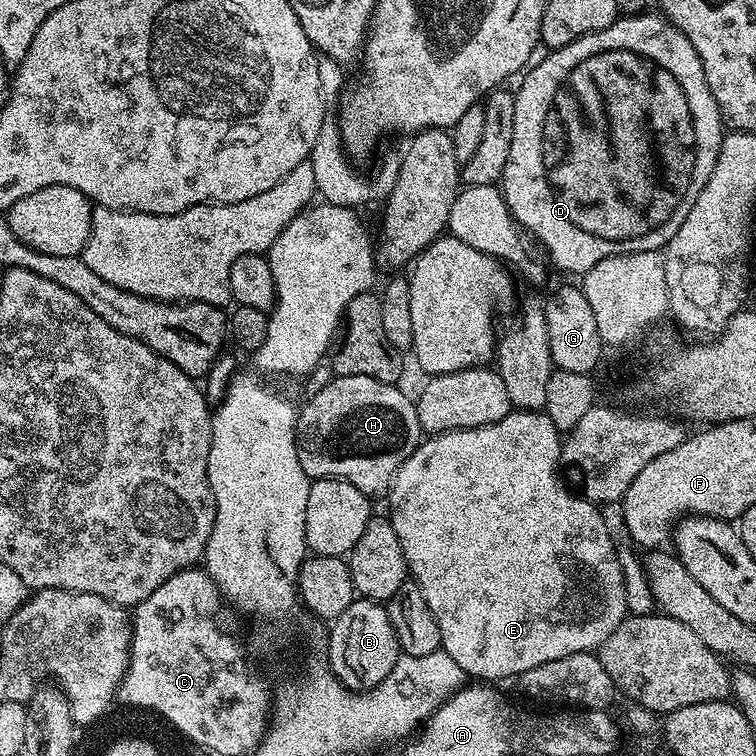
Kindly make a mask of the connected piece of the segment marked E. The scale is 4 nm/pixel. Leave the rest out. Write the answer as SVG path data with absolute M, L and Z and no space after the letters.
M513 410L498 422L481 428L459 428L457 432L429 435L417 446L414 454L410 454L406 462L402 462L398 474L392 480L390 519L394 534L398 534L398 542L402 542L402 554L408 563L411 579L420 587L422 598L426 598L426 606L430 606L434 622L438 622L440 647L446 654L450 654L450 658L454 658L454 662L458 662L458 666L462 666L465 677L475 678L480 682L508 680L511 676L519 678L526 670L534 670L534 666L554 662L570 654L592 652L599 649L600 643L624 621L628 612L622 570L616 561L617 541L612 540L608 524L600 513L603 511L595 503L580 494L571 496L564 489L564 484L560 481L561 443L562 432L555 428L545 411Z

